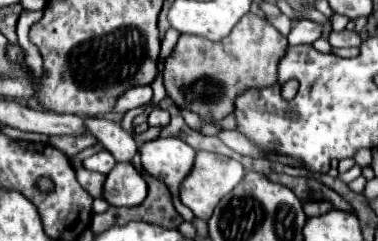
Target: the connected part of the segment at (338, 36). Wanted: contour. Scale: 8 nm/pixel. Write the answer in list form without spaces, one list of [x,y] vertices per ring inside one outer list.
[[[347,29],[341,33],[331,31],[327,39],[329,39],[331,47],[359,47],[361,45],[361,35],[355,31],[347,31]]]

